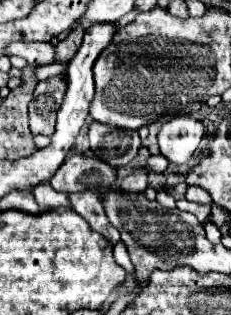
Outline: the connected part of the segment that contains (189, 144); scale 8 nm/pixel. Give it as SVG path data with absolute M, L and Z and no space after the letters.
M175 116L163 124L159 132L159 148L161 154L173 164L185 164L197 150L205 128L199 120L189 116Z

